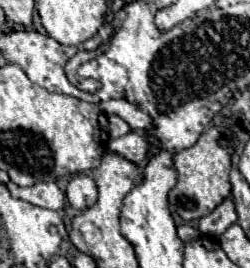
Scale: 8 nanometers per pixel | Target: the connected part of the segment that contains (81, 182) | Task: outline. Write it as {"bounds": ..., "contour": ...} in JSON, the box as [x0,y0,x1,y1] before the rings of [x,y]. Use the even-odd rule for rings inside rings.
{"bounds":[65,173,97,211],"contour":[[[79,173],[69,181],[69,185],[65,189],[65,195],[67,195],[67,201],[69,201],[69,205],[73,209],[83,211],[83,209],[87,209],[87,207],[91,207],[95,203],[97,185],[89,175]]]}

